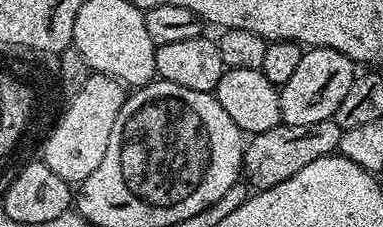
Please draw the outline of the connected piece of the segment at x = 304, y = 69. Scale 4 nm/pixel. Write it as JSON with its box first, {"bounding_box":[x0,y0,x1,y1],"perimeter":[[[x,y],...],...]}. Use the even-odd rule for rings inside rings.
{"bounding_box":[280,46,356,126],"perimeter":[[[312,46],[303,49],[300,64],[296,67],[288,84],[280,87],[280,112],[287,126],[320,124],[320,120],[333,118],[336,108],[344,101],[348,88],[352,88],[356,77],[356,64],[344,52],[332,48]]]}

